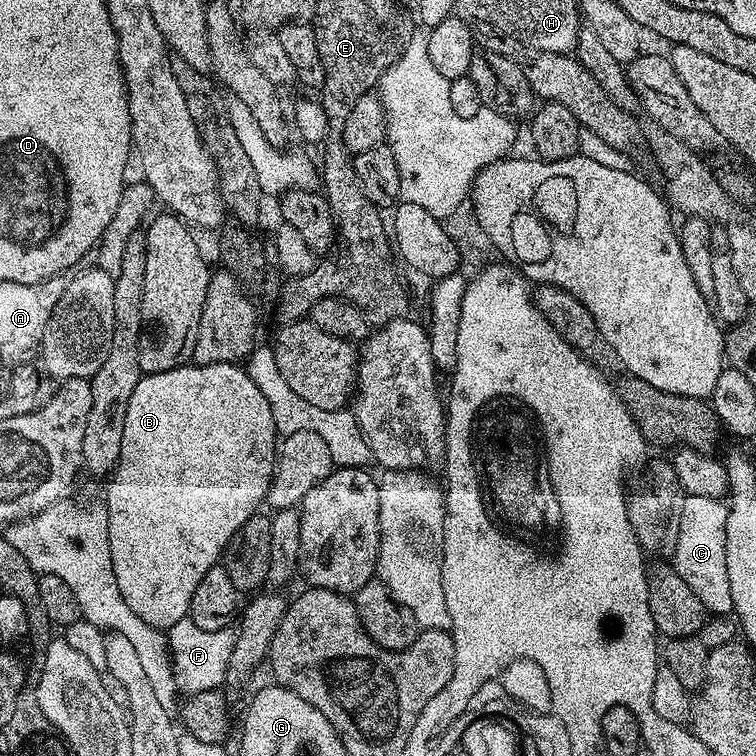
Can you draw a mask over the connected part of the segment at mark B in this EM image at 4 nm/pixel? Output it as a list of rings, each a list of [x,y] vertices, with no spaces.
[[[189,362],[174,370],[141,375],[138,386],[134,386],[134,394],[130,394],[130,402],[126,406],[126,426],[122,430],[122,454],[107,481],[109,484],[106,507],[109,516],[110,553],[113,555],[118,589],[130,609],[134,610],[138,618],[142,618],[142,622],[154,628],[167,630],[174,626],[174,622],[187,617],[190,598],[194,598],[194,590],[198,587],[198,582],[202,582],[206,570],[217,567],[221,563],[224,548],[230,542],[230,538],[234,538],[238,529],[261,511],[268,495],[270,482],[276,474],[277,455],[278,433],[274,426],[274,414],[270,414],[270,402],[266,402],[262,390],[254,386],[247,371],[239,363],[197,364]]]

